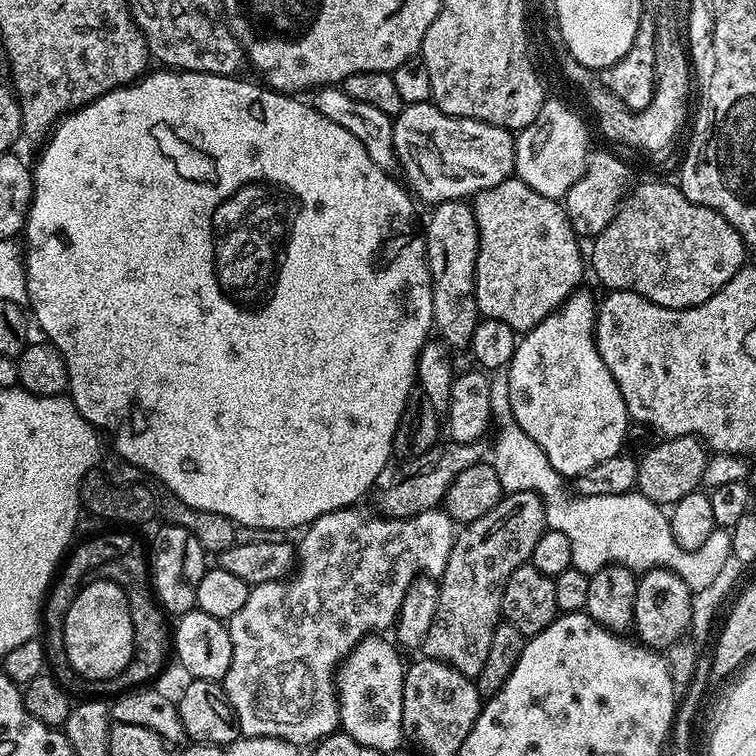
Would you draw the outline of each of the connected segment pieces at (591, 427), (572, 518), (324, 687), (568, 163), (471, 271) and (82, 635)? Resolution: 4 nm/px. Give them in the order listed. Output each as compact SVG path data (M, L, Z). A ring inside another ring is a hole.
M577 290L567 296L556 311L538 322L538 326L523 333L516 345L514 358L506 369L510 410L518 426L522 426L522 430L526 430L526 434L530 434L534 442L538 442L553 473L569 478L583 476L594 465L606 462L606 458L621 455L623 448L620 447L624 444L624 435L628 432L628 424L630 425L628 407L618 390L618 382L614 382L614 374L606 370L606 362L602 362L596 345L594 333L598 311L597 297L594 298L584 291Z
M544 480L538 485L546 522L548 528L570 538L572 567L578 570L591 574L608 564L620 564L634 573L643 574L652 568L665 568L678 574L690 591L696 593L710 586L721 573L726 558L733 555L729 529L717 527L698 550L682 550L682 546L674 542L669 513L661 505L650 502L650 498L640 495L639 491L571 500L566 493L560 492L561 481L556 480Z
M355 507L350 508L339 508L333 512L327 512L322 514L316 520L312 521L311 524L307 525L303 529L300 544L298 543L298 569L295 571L295 574L291 578L285 578L282 580L275 580L274 582L266 582L265 584L255 585L249 591L248 597L246 598L246 606L242 606L242 610L238 610L238 614L234 614L232 619L227 621L228 633L230 634L230 642L232 643L232 657L230 658L230 670L227 674L224 675L222 681L222 687L224 693L227 694L228 700L232 703L232 709L236 715L236 722L239 728L239 731L243 733L244 736L277 736L279 740L288 740L291 744L297 746L305 746L304 744L309 744L309 746L315 745L317 742L324 739L326 736L331 736L333 732L337 731L340 728L340 701L336 695L336 673L338 671L338 665L349 652L352 651L352 647L357 644L358 641L364 639L365 636L375 633L377 630L384 630L380 628L391 629L395 625L399 614L400 607L402 606L402 598L406 598L406 590L410 586L410 582L415 576L421 574L440 574L443 573L446 562L450 558L450 550L452 549L452 542L454 539L454 521L445 514L443 510L433 510L431 512L423 512L417 516L411 516L405 520L394 520L391 518L377 518L375 515L372 516L363 516L362 513L356 512Z
M554 98L545 101L534 123L519 129L515 142L515 175L526 182L526 186L538 190L538 194L551 200L563 201L570 186L582 178L588 165L590 147L587 126L580 121L578 113L571 112L562 101Z
M443 200L431 209L428 216L428 225L423 225L424 255L428 258L428 269L432 275L432 323L435 335L440 335L449 349L467 349L472 343L472 335L476 329L476 323L482 317L476 305L476 259L478 258L478 246L480 235L476 225L476 215L472 213L472 204L464 200Z
M115 580L83 585L65 616L65 652L73 670L87 680L108 680L126 670L134 650L134 626L128 599Z

